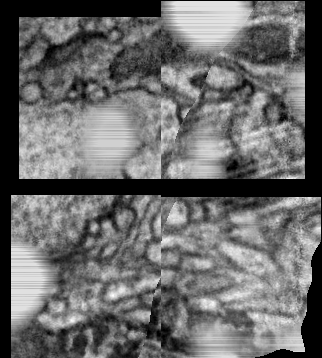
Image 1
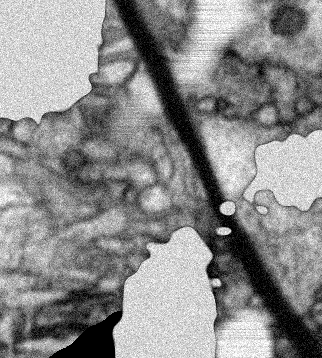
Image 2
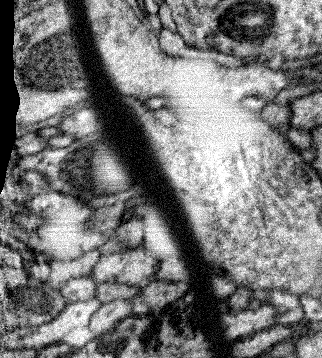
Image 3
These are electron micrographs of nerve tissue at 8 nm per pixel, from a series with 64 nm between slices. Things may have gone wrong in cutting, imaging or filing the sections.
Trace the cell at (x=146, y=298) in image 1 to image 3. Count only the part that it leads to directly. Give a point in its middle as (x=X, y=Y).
(x=107, y=292)

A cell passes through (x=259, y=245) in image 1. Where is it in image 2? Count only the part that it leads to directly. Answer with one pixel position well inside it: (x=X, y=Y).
(x=86, y=210)

